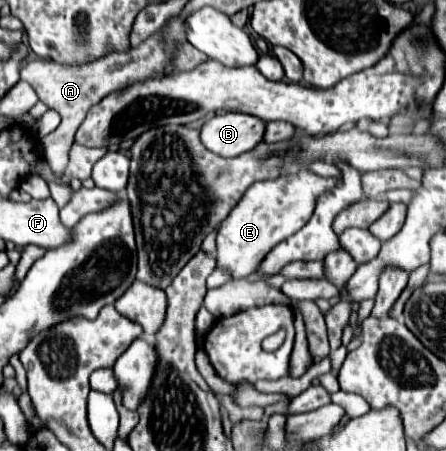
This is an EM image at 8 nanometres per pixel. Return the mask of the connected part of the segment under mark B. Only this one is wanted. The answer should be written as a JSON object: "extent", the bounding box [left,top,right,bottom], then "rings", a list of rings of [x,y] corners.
{"extent":[200,114,264,158],"rings":[[[216,114],[200,128],[200,142],[222,158],[236,158],[262,142],[264,122],[250,114]]]}

